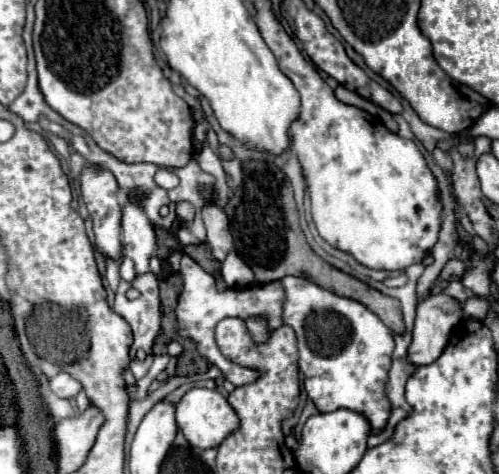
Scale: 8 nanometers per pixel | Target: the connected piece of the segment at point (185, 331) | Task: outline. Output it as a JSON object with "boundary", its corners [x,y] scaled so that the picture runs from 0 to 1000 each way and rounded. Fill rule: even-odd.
{"boundary":[[[363,538],[363,580],[367,580],[367,614],[359,622],[359,639],[351,652],[359,707],[387,719],[395,728],[395,741],[411,757],[419,757],[427,770],[435,770],[443,778],[443,787],[451,791],[451,800],[459,800],[471,816],[515,804],[527,787],[515,787],[511,778],[495,778],[495,774],[483,774],[475,766],[463,766],[459,757],[451,757],[443,749],[443,741],[431,724],[427,698],[431,698],[431,686],[451,669],[495,673],[503,665],[531,665],[539,673],[539,690],[555,694],[563,686],[563,643],[567,643],[563,597],[551,593],[551,597],[497,603],[491,610],[455,608],[451,614],[439,614],[427,580],[419,580],[407,563],[399,563],[379,538]]]}

